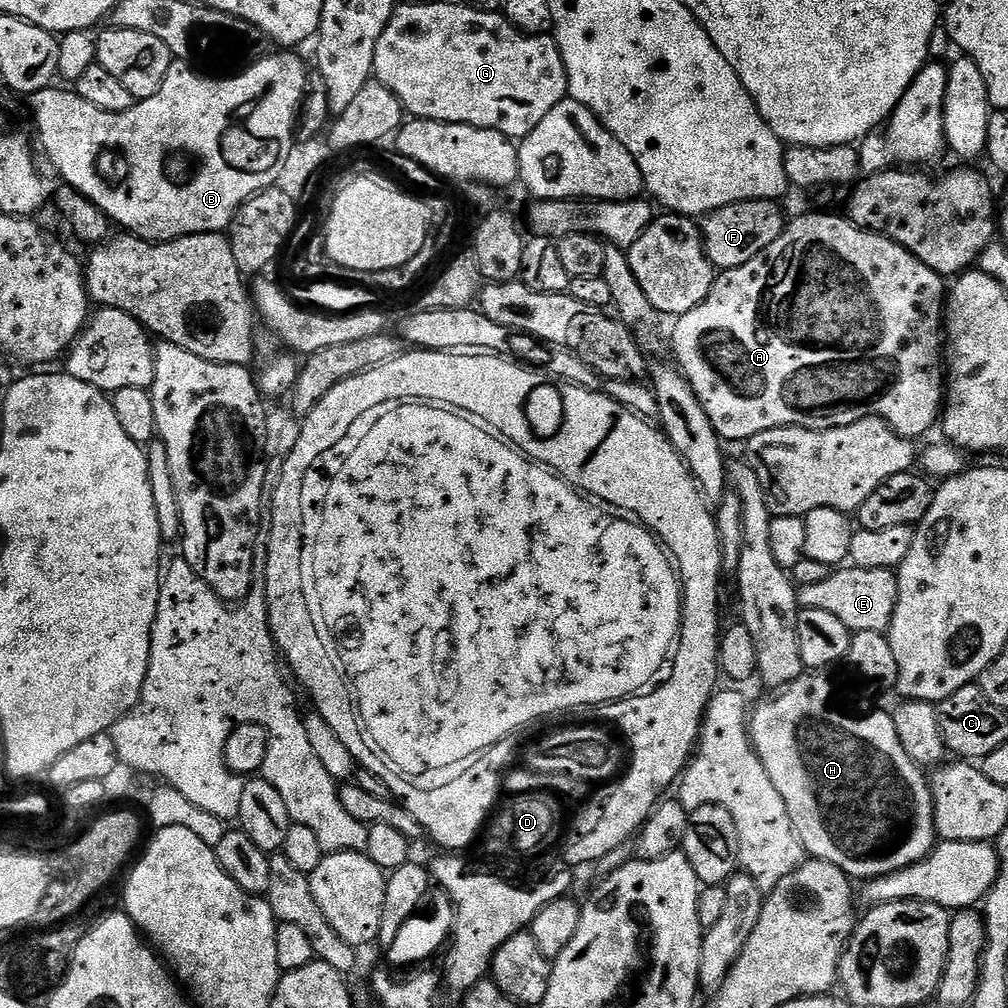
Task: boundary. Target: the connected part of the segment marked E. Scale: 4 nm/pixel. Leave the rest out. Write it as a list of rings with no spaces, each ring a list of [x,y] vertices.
[[[840,566],[833,571],[826,582],[814,586],[799,586],[796,597],[803,610],[826,610],[834,614],[838,622],[848,627],[848,631],[887,633],[888,623],[892,621],[894,606],[898,602],[898,582],[896,572],[891,568],[866,570],[851,566]]]

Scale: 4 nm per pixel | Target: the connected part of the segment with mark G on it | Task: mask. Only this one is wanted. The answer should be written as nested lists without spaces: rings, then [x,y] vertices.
[[[401,3],[392,21],[386,26],[386,30],[382,30],[382,38],[378,38],[378,50],[374,50],[374,66],[372,67],[375,79],[400,99],[400,104],[409,117],[418,120],[437,120],[447,124],[469,124],[475,128],[489,128],[509,138],[529,136],[538,126],[538,122],[542,122],[542,118],[546,118],[546,114],[550,114],[550,110],[554,110],[554,106],[561,104],[568,96],[568,71],[564,68],[560,48],[551,35],[528,36],[524,32],[519,32],[508,21],[507,16],[499,11],[496,12],[483,12],[480,8],[467,8],[464,4]]]

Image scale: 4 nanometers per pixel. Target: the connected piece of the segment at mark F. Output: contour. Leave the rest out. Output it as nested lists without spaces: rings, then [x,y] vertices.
[[[743,200],[722,206],[703,217],[704,253],[713,269],[729,272],[731,268],[746,266],[746,262],[761,256],[784,233],[786,216],[780,213],[780,206],[774,200]]]

